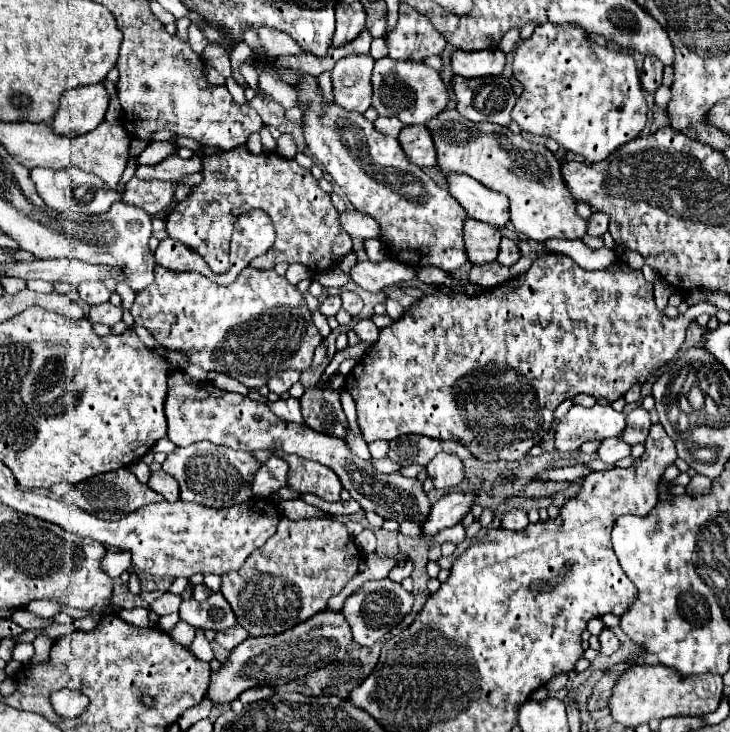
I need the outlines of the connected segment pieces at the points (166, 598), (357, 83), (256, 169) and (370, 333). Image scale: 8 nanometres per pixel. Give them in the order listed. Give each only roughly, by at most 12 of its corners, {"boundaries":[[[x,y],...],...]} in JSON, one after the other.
{"boundaries":[[[162,594],[148,604],[148,610],[158,616],[178,612],[182,598]],[[370,54],[332,70],[334,102],[364,114],[372,106]],[[246,146],[203,159],[166,222],[226,272],[234,218],[270,214],[252,260],[320,272],[352,250],[338,210],[296,160]],[[358,320],[354,332],[368,344],[378,340],[380,330],[372,320]]]}

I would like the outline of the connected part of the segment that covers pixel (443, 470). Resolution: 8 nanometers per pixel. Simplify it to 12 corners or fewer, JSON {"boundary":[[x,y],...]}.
{"boundary":[[438,452],[426,472],[438,490],[464,480],[462,460]]}

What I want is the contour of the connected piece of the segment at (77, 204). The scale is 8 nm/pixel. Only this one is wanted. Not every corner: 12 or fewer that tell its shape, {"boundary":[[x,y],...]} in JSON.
{"boundary":[[36,168],[38,196],[58,214],[104,214],[120,198],[78,168]]}

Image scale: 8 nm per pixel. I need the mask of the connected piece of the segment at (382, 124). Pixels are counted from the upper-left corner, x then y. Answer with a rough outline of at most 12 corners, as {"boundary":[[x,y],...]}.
{"boundary":[[382,118],[374,126],[390,136],[398,136],[404,124],[398,118]]}

